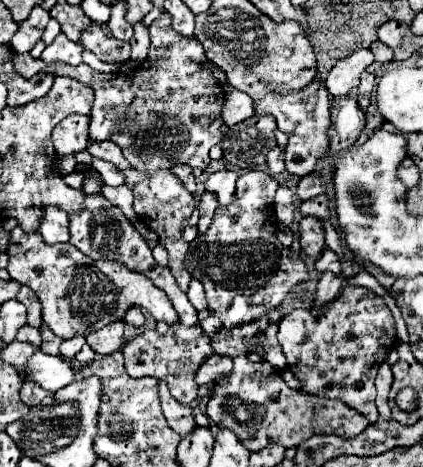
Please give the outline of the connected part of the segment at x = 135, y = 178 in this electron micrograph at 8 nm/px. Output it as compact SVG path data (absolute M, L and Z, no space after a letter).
M91 140L89 146L87 146L89 154L91 156L97 156L101 160L107 160L107 162L113 162L123 174L125 174L125 184L131 188L131 192L135 194L135 200L133 200L133 208L135 208L135 214L145 222L149 224L149 228L157 234L159 238L159 244L167 248L169 252L169 268L171 268L171 274L175 276L179 288L183 292L187 292L187 286L189 286L189 280L191 280L191 274L189 270L185 268L185 254L187 254L187 248L189 244L183 242L181 238L181 230L183 230L183 220L191 216L193 208L195 208L195 198L193 194L183 186L183 182L169 170L157 170L157 172L139 172L135 168L129 166L129 162L123 158L123 152L121 148L111 142L111 140L103 140L103 142L95 142Z

